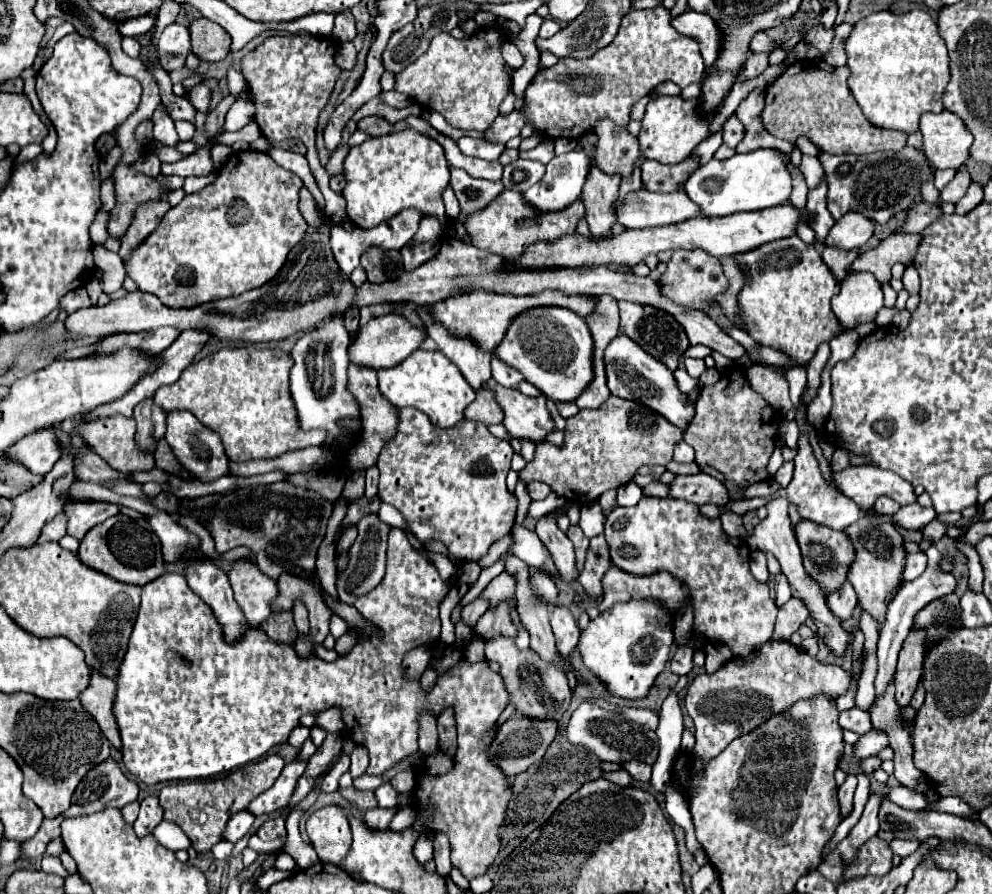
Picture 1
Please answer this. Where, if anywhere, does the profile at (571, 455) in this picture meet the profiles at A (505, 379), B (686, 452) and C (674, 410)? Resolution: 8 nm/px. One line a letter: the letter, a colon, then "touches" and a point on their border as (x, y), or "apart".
A: apart
B: touches (674, 448)
C: touches (649, 410)

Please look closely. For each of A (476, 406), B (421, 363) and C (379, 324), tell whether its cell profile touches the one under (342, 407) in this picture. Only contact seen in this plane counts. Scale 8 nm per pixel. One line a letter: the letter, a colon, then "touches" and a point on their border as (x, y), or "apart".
A: apart
B: apart
C: touches (348, 352)

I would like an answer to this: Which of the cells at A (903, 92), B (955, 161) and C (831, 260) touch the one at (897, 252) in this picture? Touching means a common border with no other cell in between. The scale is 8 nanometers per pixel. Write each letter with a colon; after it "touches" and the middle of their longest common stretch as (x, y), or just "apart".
A: apart
B: apart
C: touches (852, 262)

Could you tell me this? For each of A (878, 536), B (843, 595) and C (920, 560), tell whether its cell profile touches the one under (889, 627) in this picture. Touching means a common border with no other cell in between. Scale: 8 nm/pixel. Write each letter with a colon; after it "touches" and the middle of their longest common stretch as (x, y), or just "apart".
A: touches (885, 615)
B: apart
C: touches (921, 573)

